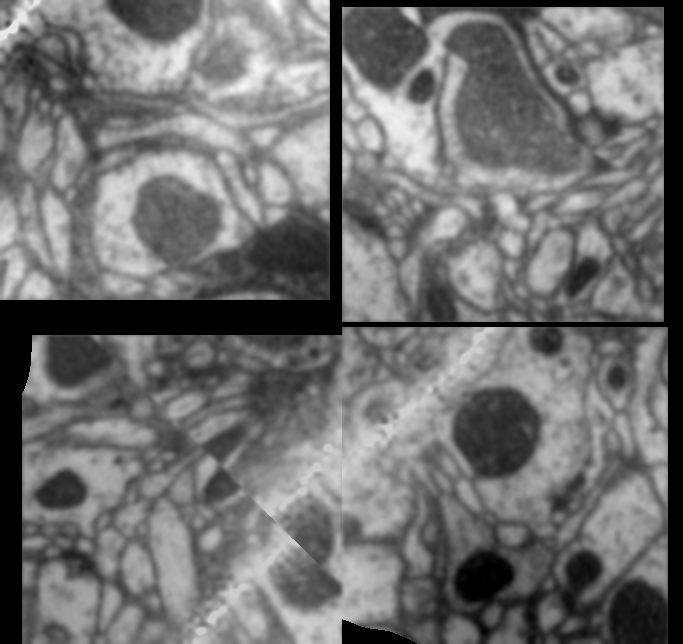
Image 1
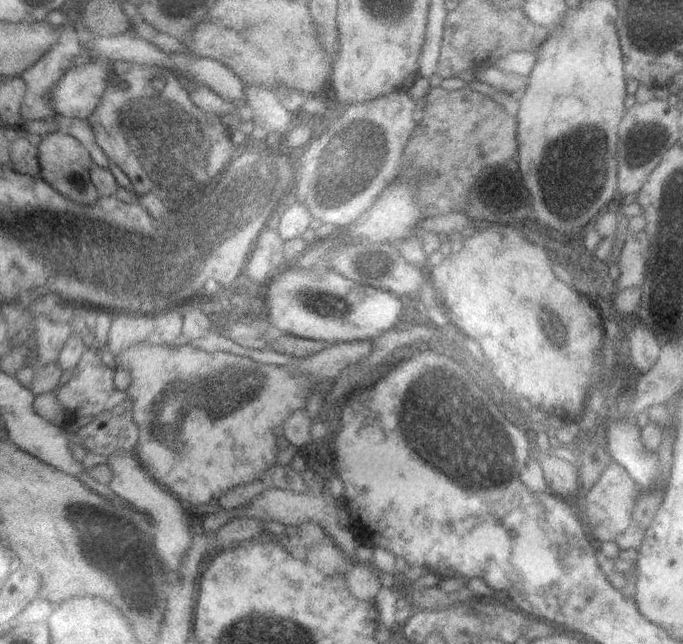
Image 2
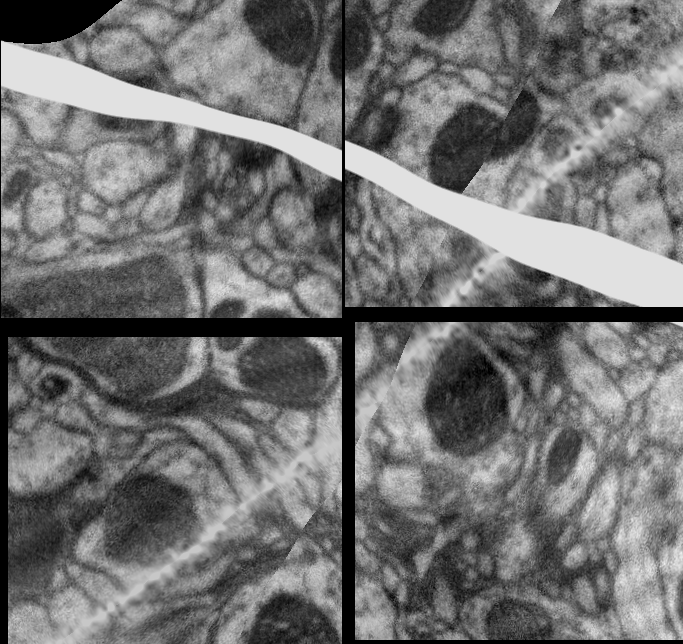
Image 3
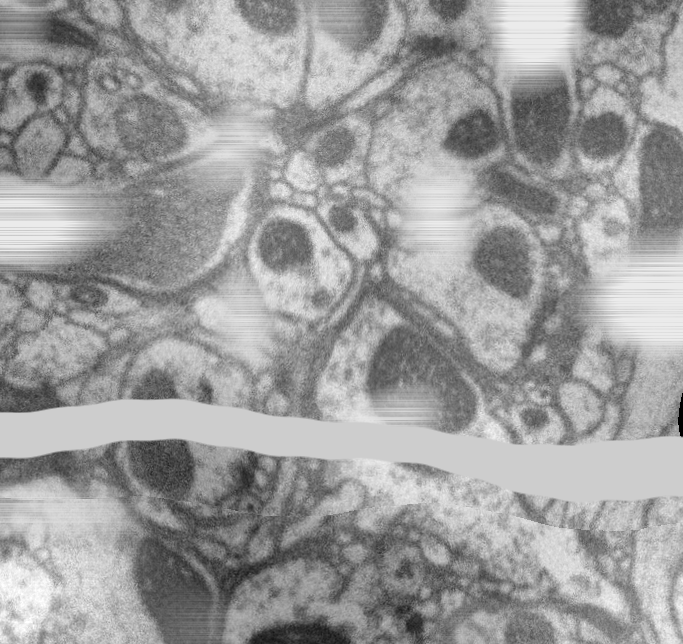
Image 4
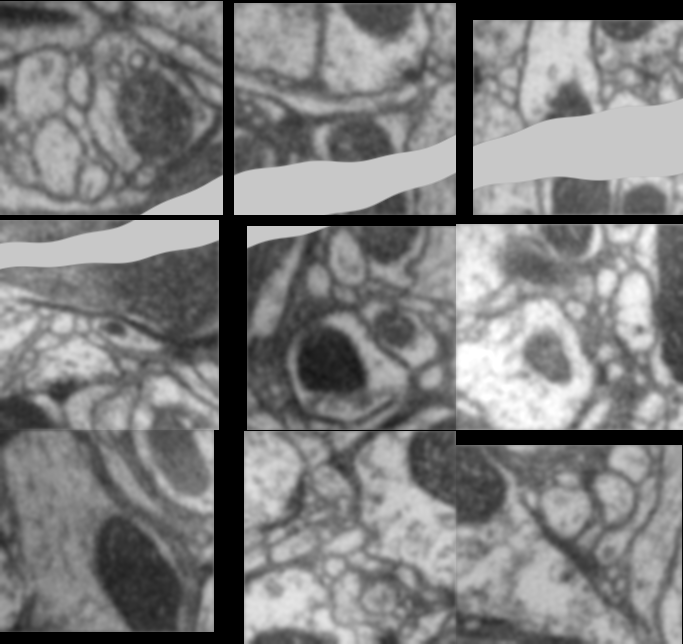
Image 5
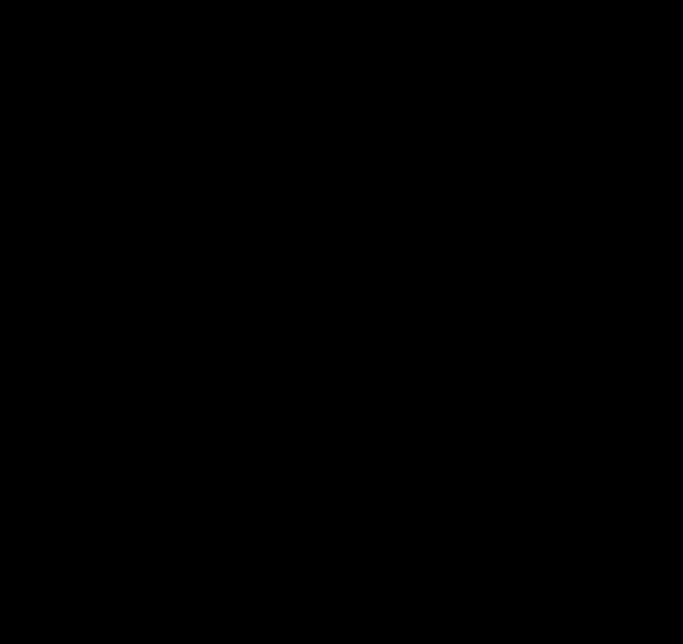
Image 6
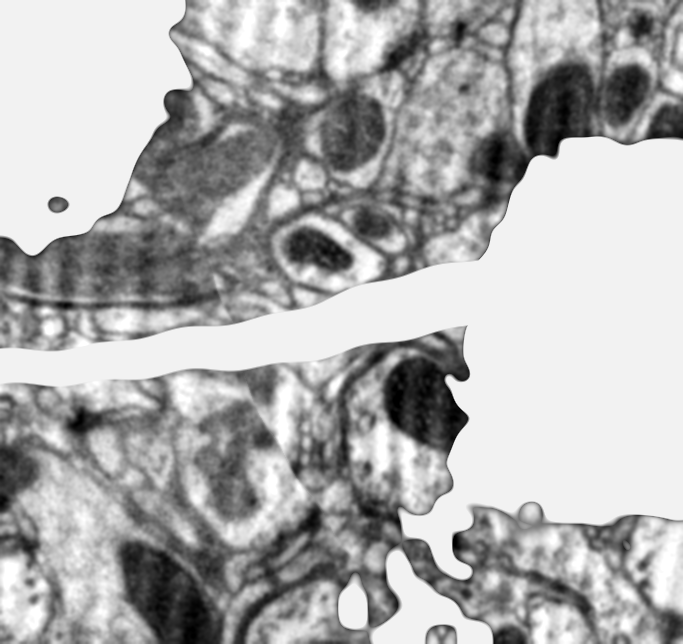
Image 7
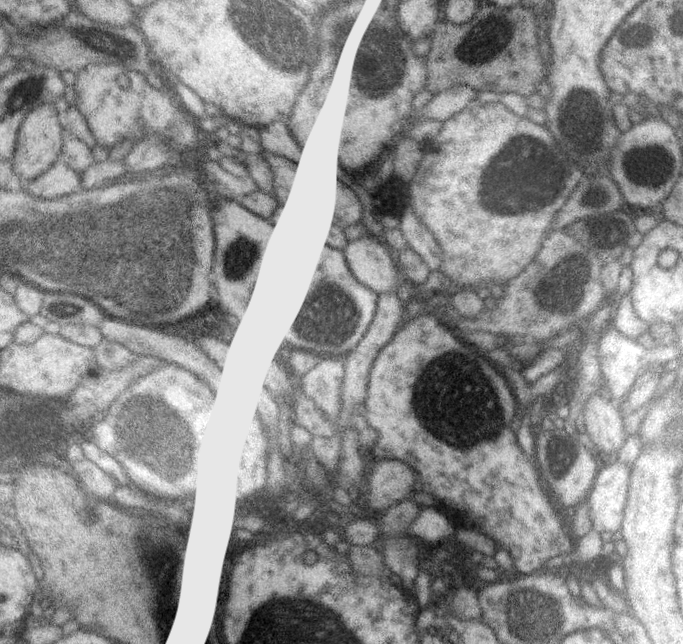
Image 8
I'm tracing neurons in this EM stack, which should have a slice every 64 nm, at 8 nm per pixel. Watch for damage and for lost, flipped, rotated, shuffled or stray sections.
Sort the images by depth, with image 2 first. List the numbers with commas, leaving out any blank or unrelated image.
2, 7, 5, 4, 8, 3, 1

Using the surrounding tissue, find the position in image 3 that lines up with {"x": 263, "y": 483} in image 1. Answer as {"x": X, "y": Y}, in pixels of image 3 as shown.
{"x": 498, "y": 471}

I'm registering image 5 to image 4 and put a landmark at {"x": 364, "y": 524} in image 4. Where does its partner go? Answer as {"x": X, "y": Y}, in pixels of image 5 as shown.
{"x": 350, "y": 547}

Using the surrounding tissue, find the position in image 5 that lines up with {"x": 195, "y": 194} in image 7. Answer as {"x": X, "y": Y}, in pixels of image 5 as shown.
{"x": 214, "y": 258}

